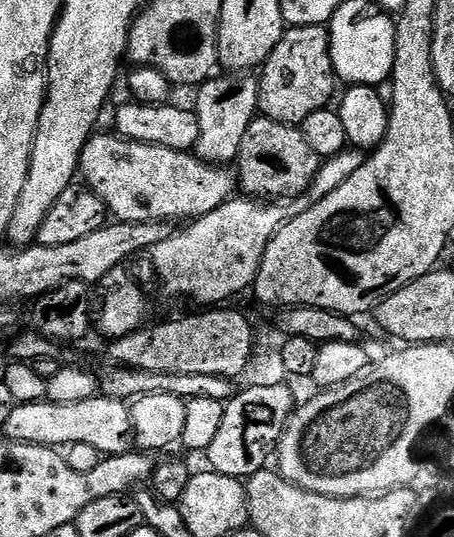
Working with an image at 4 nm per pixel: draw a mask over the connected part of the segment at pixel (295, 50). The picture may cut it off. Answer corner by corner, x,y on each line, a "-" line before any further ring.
328,26
289,27
260,68
257,105
264,118
296,127
307,121
311,113
330,106
338,91
339,80
333,71

